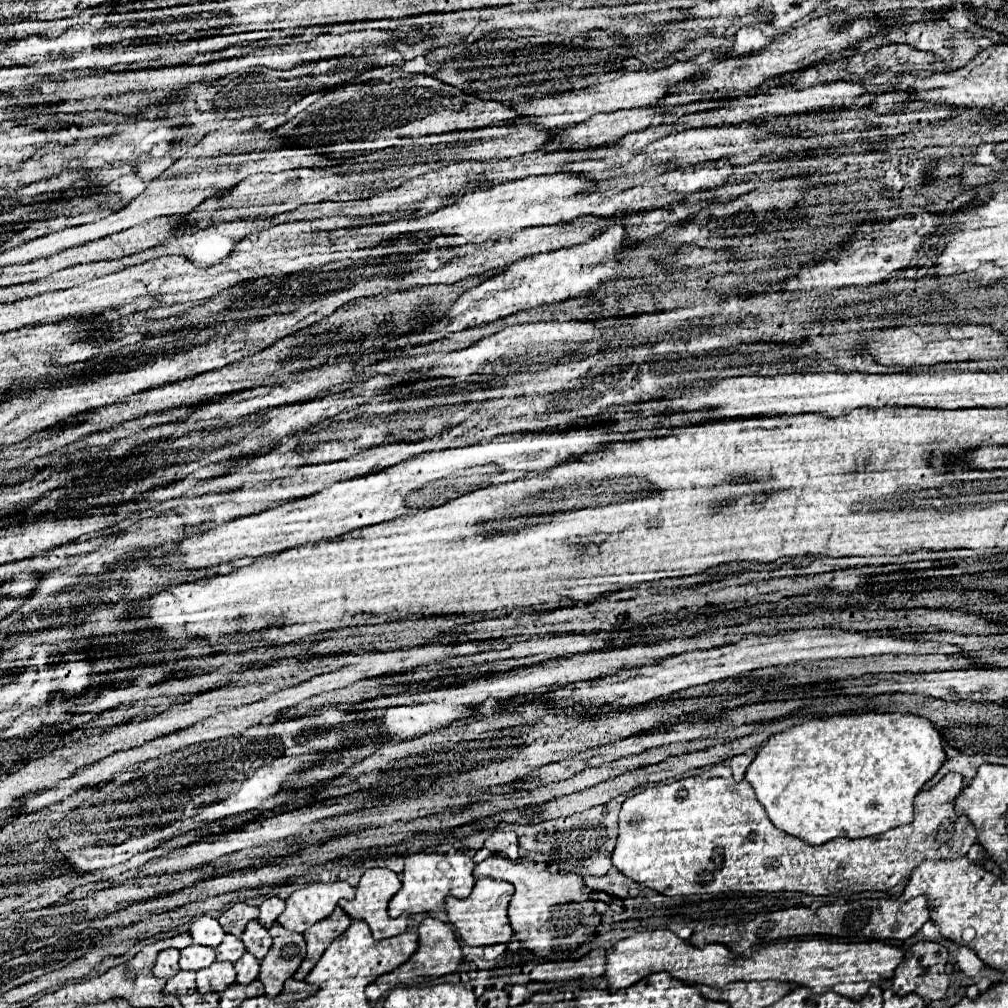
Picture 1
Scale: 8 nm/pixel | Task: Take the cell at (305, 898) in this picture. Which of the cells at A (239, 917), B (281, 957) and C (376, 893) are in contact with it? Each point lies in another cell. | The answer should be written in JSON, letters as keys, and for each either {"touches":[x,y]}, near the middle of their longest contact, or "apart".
{"A":"apart","B":{"touches":[295,932]},"C":{"touches":[348,899]}}

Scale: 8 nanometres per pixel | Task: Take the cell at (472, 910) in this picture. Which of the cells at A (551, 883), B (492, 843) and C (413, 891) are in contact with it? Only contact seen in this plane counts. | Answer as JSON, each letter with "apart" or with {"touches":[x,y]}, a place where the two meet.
{"A":{"touches":[509,900]},"B":"apart","C":{"touches":[458,898]}}

